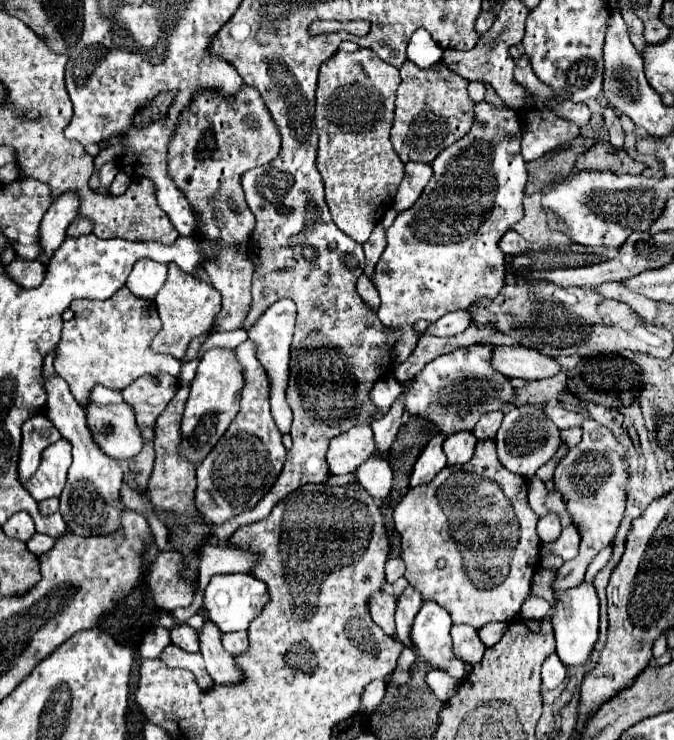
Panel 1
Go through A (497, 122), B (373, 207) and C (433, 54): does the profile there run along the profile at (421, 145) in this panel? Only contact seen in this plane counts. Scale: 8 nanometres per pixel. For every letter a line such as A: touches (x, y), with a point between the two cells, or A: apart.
A: touches (460, 138)
B: touches (393, 120)
C: touches (420, 66)

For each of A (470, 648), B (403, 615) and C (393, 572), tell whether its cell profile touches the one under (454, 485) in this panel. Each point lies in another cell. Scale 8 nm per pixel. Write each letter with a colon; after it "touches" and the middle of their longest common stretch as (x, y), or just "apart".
A: touches (466, 624)
B: touches (416, 590)
C: touches (403, 562)

